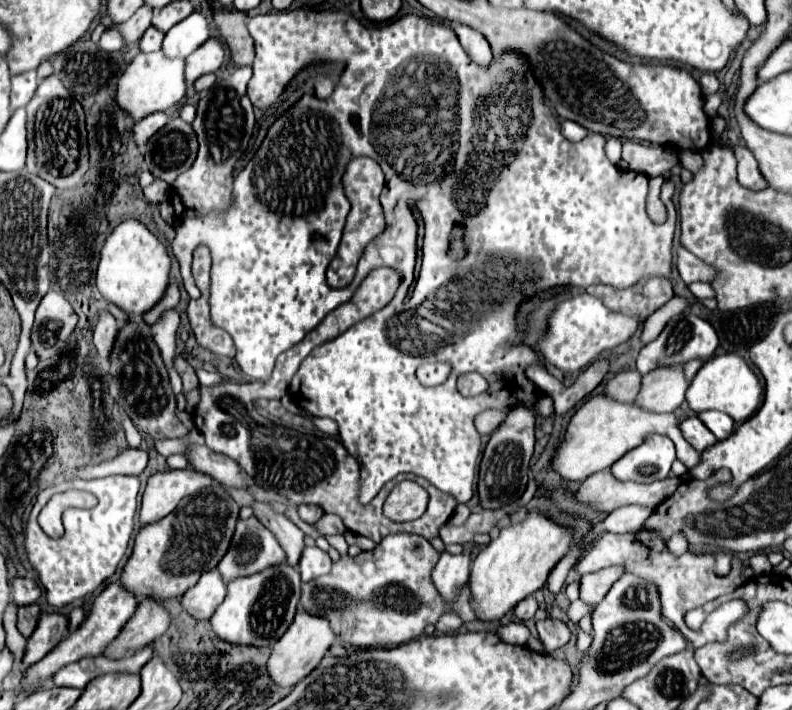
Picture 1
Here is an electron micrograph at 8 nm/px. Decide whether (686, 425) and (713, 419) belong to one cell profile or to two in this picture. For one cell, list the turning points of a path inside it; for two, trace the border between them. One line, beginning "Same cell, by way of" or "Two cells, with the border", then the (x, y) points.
Two cells, with the border (698, 415), (701, 422), (711, 430), (718, 441)

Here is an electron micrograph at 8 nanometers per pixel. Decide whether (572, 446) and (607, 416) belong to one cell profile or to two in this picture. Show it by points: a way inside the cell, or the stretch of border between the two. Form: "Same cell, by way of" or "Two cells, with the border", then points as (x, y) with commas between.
Same cell, by way of (589, 430)

